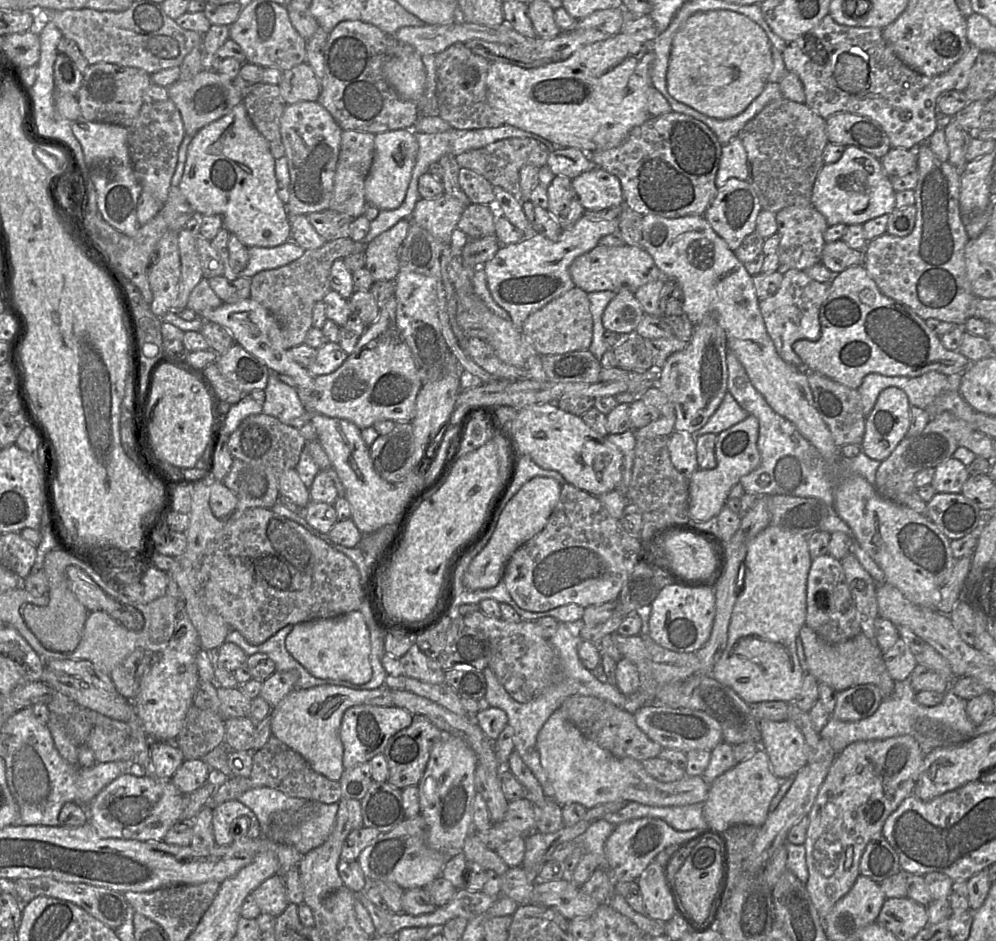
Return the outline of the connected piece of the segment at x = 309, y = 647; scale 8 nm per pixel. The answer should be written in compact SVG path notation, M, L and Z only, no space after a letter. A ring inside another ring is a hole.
M360 611L296 623L286 637L285 647L316 678L344 680L360 685L368 683L372 677L370 633Z

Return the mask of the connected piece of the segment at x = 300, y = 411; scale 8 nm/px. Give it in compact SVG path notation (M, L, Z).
M270 370L262 413L277 418L291 426L291 421L300 416L309 416L301 403L295 387L288 386L279 379L279 374Z

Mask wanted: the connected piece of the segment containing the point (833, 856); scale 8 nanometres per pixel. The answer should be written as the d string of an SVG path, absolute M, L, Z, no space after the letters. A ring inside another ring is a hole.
M912 734L884 740L857 741L838 753L807 814L809 826L803 844L809 873L805 888L821 920L854 885L860 875L860 859L868 842L876 834L882 833L889 815L912 794L923 770L924 757L925 754Z

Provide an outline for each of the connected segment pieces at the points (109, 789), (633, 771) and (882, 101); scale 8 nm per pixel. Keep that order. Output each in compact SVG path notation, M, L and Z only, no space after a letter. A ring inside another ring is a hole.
M123 774L103 788L87 805L88 823L101 838L159 842L179 822L184 797L170 780Z
M559 708L538 733L537 750L552 788L551 799L561 806L576 802L588 810L618 800L651 806L683 806L703 803L710 788L702 776L685 776L669 783L654 779L645 771L642 761L615 757L586 738Z
M827 15L820 23L788 43L783 52L783 61L788 72L796 74L805 92L805 105L824 120L837 113L850 113L869 117L881 125L887 133L892 148L915 150L939 128L937 99L944 92L963 92L969 84L969 75L980 50L970 44L968 52L949 70L937 76L917 73L896 55L885 41L882 29L875 27L849 27L836 23Z

